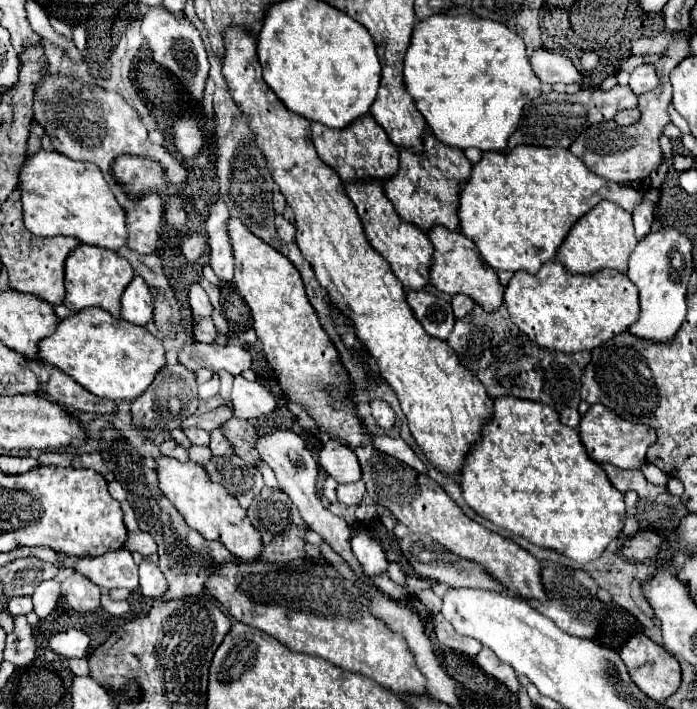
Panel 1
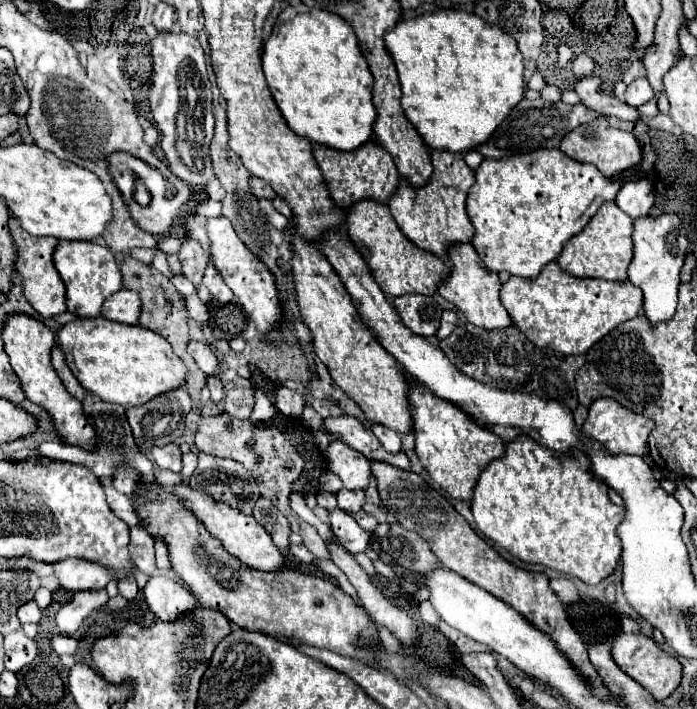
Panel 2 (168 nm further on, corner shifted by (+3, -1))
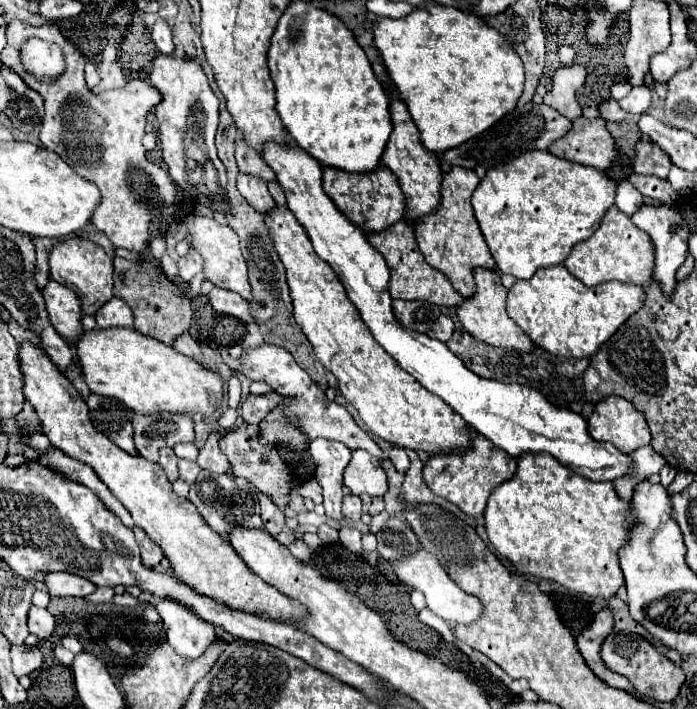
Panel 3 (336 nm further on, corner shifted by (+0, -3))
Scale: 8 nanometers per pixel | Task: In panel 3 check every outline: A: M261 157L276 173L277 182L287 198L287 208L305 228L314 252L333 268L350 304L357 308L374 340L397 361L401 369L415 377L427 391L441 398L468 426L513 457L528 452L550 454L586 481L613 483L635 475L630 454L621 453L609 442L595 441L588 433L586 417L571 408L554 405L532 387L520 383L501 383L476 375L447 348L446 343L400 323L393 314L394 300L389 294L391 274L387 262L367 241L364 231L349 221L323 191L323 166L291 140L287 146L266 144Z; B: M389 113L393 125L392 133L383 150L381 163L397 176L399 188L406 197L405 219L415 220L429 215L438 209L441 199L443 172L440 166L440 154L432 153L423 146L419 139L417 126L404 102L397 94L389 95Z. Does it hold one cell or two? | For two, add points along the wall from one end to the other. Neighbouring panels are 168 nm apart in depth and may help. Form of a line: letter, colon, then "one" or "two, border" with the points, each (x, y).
A: one
B: one

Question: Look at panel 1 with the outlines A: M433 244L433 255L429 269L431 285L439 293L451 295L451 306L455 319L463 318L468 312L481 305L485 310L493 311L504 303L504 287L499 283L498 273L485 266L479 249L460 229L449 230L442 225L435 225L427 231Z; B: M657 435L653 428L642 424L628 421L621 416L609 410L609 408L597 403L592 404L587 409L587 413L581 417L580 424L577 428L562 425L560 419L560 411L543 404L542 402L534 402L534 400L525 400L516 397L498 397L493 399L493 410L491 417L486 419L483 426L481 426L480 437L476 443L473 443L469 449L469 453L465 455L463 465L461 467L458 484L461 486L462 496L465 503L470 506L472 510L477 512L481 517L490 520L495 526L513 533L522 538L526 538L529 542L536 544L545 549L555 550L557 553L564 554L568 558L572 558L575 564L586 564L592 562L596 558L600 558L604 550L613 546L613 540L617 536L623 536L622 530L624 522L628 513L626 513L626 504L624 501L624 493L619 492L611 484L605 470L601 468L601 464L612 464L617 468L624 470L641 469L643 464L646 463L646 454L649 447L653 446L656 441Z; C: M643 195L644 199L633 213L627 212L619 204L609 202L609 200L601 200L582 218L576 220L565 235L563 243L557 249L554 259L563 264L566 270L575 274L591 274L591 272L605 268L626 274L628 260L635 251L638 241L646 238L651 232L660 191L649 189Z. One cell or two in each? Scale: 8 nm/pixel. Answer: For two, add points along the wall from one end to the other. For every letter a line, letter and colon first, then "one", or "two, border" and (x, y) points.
A: two, border (451, 295), (465, 293), (476, 304)
B: two, border (577, 428), (580, 442), (586, 454), (600, 465)
C: two, border (632, 213), (633, 233), (637, 241)

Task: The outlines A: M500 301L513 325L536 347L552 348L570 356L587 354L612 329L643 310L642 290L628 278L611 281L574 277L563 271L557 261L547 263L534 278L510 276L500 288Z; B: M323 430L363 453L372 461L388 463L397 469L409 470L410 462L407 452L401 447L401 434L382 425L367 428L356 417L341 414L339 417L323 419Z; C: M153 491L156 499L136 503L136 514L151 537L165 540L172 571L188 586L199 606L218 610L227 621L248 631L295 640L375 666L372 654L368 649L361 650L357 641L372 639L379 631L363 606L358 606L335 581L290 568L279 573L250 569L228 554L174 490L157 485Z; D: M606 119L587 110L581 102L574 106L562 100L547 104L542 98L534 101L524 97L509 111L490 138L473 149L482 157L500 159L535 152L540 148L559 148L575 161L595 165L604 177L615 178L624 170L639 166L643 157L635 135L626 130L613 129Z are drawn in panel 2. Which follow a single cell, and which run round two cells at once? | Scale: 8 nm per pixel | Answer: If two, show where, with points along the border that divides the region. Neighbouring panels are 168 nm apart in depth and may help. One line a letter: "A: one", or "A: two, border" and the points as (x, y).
A: one
B: two, border (371, 428), (371, 432), (377, 441), (386, 450), (389, 452), (401, 450)
C: one
D: two, border (599, 116), (576, 126), (561, 140), (557, 145), (558, 147)

